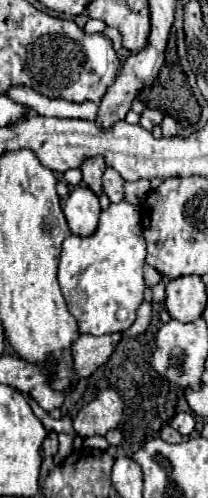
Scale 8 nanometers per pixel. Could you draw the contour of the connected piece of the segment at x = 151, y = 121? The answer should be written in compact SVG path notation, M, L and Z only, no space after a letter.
M144 109L144 113L140 115L140 125L146 129L146 131L152 131L156 125L162 123L162 113L156 111L156 109Z

